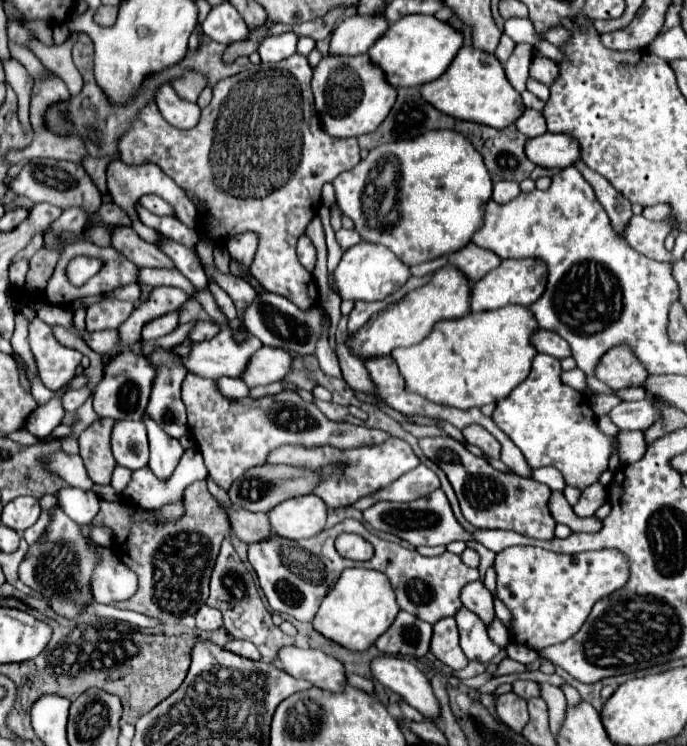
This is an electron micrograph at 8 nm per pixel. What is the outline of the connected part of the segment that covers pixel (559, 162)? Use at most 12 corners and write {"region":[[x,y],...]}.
{"region":[[563,132],[527,140],[525,152],[543,168],[567,168],[581,156]]}

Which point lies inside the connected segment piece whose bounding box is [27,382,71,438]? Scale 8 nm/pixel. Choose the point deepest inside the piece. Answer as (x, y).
(46, 418)

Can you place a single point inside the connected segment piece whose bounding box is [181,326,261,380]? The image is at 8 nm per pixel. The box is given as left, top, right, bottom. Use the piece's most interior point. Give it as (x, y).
(221, 356)

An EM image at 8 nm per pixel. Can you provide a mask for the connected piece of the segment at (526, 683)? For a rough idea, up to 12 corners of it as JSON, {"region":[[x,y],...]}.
{"region":[[515,680],[513,692],[523,700],[539,696],[539,684]]}

